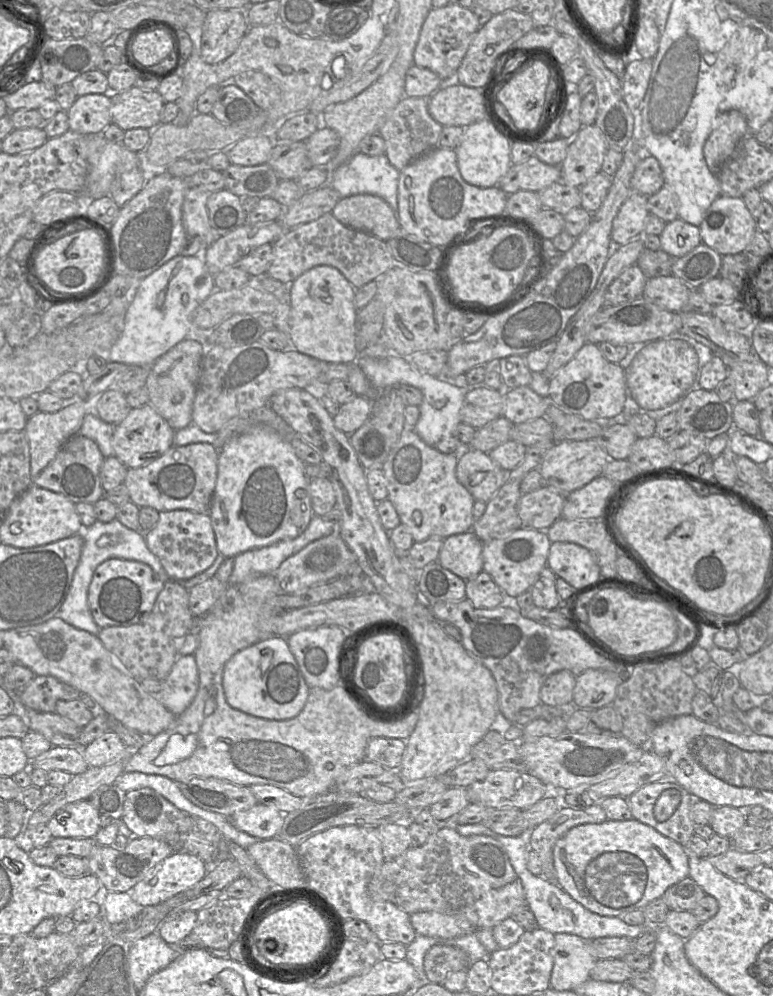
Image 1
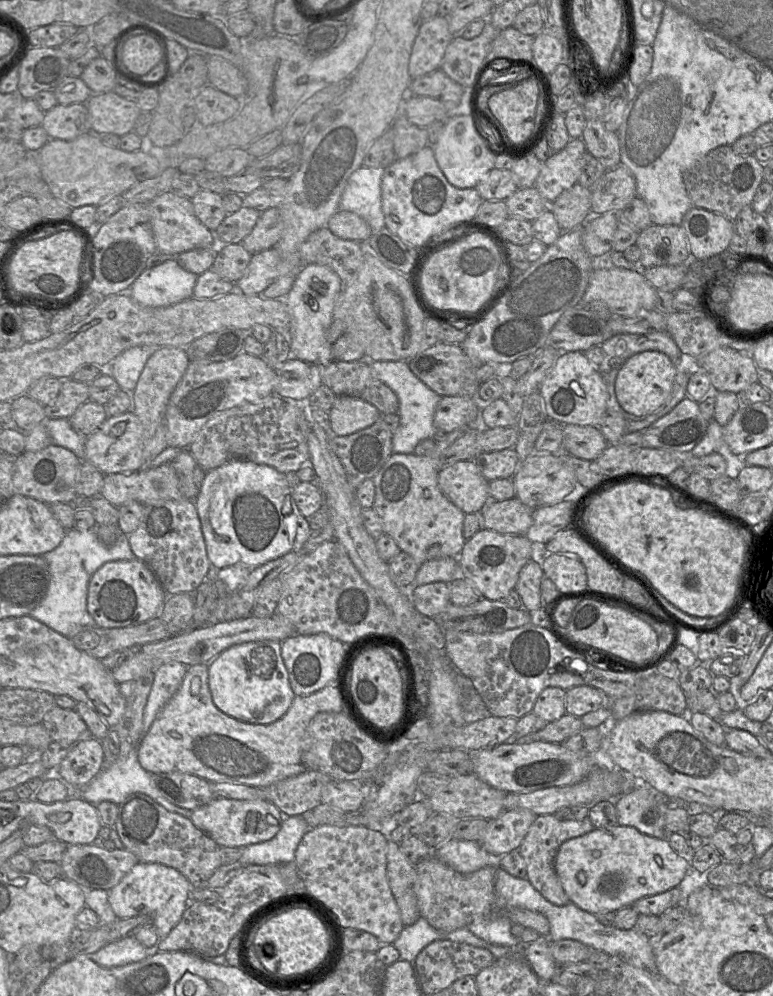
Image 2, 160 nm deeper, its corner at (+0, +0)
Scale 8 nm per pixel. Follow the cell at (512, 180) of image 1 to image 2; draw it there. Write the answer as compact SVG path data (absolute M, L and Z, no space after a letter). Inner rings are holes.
M492 169L475 187L483 201L505 201L519 188L511 170Z

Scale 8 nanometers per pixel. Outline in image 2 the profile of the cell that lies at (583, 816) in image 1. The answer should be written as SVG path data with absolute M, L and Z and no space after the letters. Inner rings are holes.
M554 815L537 816L530 826L522 843L518 847L527 867L527 880L549 902L556 906L564 906L570 902L555 871L555 858L559 847L565 841L582 836L594 830L590 820L559 820Z

